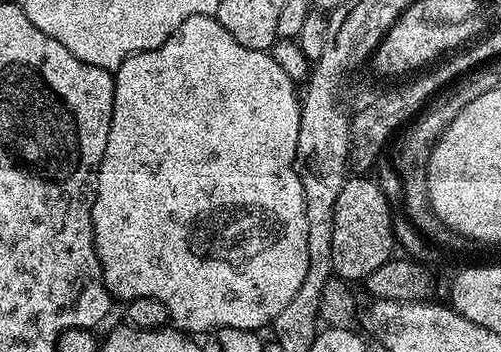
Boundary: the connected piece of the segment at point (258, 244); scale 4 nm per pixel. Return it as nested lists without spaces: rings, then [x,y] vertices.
[[[190,17],[177,27],[165,44],[156,49],[146,49],[140,53],[134,53],[120,63],[119,68],[114,70],[115,94],[113,95],[113,115],[109,123],[109,139],[105,143],[105,155],[99,164],[99,174],[95,180],[95,202],[93,203],[93,239],[97,259],[101,263],[101,271],[105,279],[105,287],[110,291],[112,298],[121,299],[126,303],[133,299],[157,299],[157,303],[165,303],[170,320],[174,328],[182,329],[191,335],[206,335],[212,329],[249,329],[252,331],[262,330],[262,325],[270,326],[281,315],[281,311],[293,300],[293,295],[305,283],[305,271],[309,271],[309,226],[305,219],[305,195],[301,187],[301,179],[297,168],[297,131],[299,130],[299,107],[301,93],[296,82],[277,65],[270,52],[261,49],[241,47],[225,27],[215,17]]]

